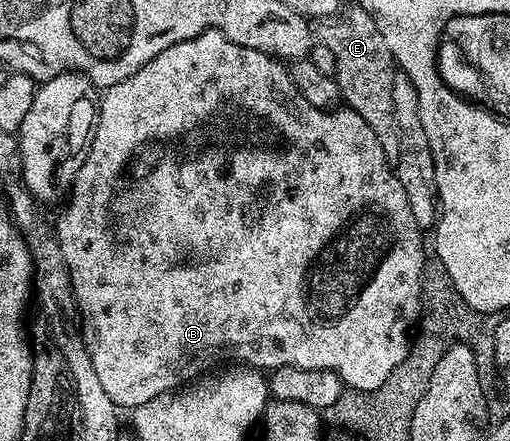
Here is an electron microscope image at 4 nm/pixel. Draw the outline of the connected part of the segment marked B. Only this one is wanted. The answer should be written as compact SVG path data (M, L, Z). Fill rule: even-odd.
M205 30L194 38L183 40L179 44L171 44L171 48L159 52L159 56L143 64L143 68L136 70L128 80L108 87L100 99L95 129L80 159L77 174L74 175L68 187L69 203L57 218L55 237L57 247L61 249L61 259L69 270L73 295L77 301L77 312L81 315L81 331L87 344L87 352L91 352L91 364L95 364L95 373L99 375L107 396L111 396L111 400L119 408L125 408L125 406L136 408L155 396L168 394L194 381L198 376L204 375L210 369L208 366L212 362L219 361L220 358L234 358L232 360L234 363L260 368L265 372L285 365L332 370L338 374L350 391L360 392L379 388L379 384L383 384L383 380L387 380L387 376L391 376L391 372L395 372L395 368L399 368L399 364L403 364L403 360L408 356L411 335L414 333L415 323L423 309L420 278L423 276L425 256L424 246L421 243L423 231L417 227L411 216L411 208L407 204L407 192L403 192L403 184L399 184L396 169L385 158L383 148L379 144L379 136L371 132L371 124L367 124L363 116L348 108L321 109L309 106L301 96L298 96L290 71L280 61L266 60L266 58L263 52L235 44L219 30Z

